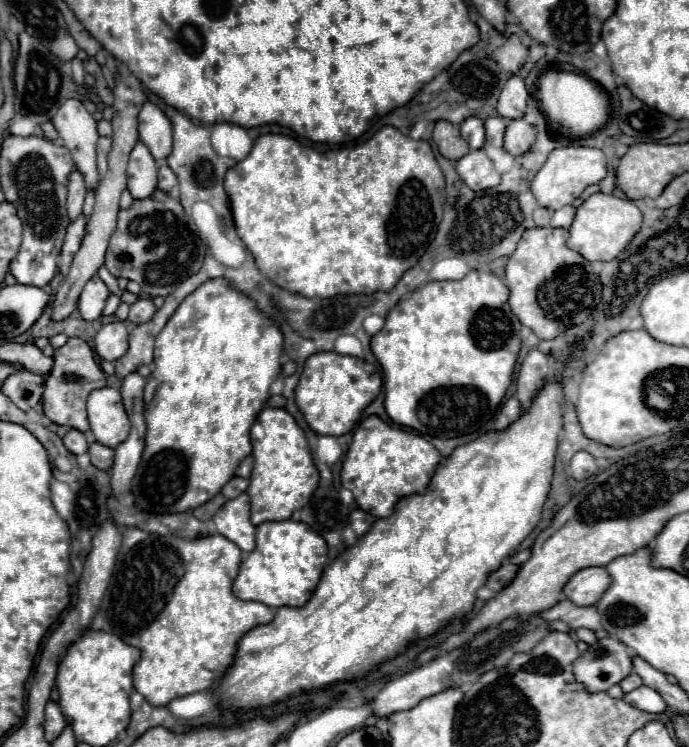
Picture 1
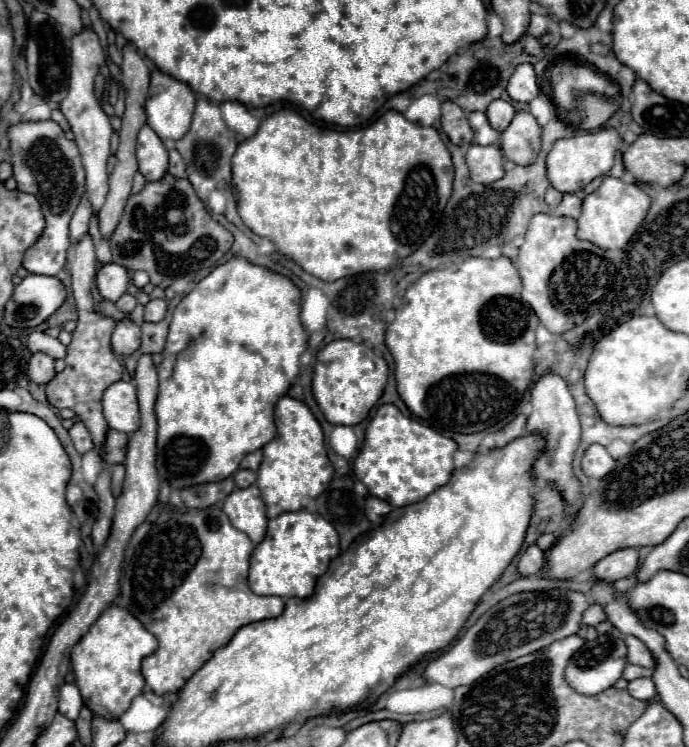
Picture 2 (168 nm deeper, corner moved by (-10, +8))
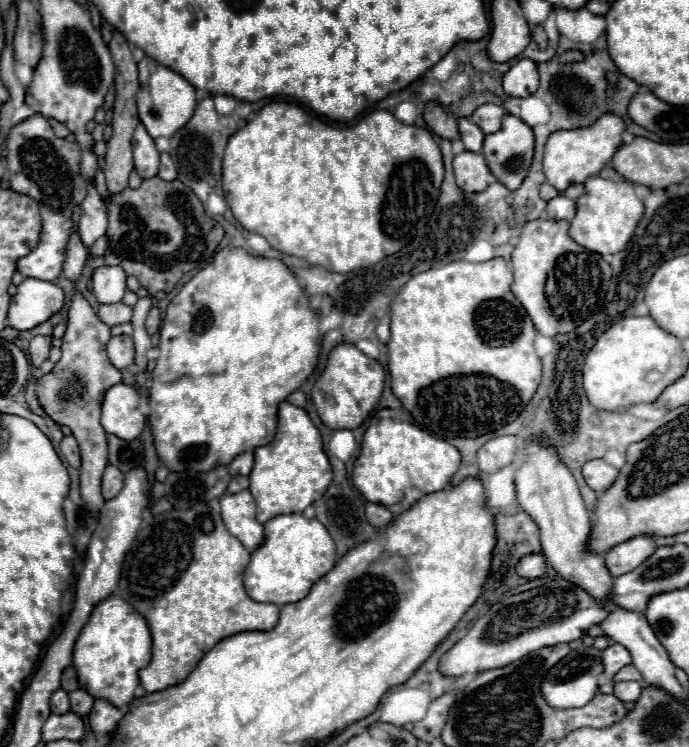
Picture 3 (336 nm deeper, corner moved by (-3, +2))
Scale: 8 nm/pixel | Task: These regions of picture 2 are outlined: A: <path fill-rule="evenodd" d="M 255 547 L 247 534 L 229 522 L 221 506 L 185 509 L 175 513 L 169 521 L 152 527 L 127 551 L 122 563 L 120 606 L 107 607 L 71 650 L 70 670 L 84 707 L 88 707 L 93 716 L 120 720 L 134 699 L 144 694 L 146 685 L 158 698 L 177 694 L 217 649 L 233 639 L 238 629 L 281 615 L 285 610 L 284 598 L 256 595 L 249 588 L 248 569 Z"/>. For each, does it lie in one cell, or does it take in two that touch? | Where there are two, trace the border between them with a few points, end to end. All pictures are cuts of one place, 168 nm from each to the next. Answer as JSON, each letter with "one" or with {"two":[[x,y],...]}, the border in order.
{"A":{"two":[[120,606],[126,608],[156,639],[155,650],[140,662],[140,672],[146,684]]}}

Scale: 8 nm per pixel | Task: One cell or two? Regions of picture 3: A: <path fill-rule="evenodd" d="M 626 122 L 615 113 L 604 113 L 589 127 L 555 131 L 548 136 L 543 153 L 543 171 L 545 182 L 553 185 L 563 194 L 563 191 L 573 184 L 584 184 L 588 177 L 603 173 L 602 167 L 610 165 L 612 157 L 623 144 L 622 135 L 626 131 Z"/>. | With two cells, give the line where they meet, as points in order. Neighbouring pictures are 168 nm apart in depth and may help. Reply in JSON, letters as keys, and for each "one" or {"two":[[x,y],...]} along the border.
{"A":"one"}

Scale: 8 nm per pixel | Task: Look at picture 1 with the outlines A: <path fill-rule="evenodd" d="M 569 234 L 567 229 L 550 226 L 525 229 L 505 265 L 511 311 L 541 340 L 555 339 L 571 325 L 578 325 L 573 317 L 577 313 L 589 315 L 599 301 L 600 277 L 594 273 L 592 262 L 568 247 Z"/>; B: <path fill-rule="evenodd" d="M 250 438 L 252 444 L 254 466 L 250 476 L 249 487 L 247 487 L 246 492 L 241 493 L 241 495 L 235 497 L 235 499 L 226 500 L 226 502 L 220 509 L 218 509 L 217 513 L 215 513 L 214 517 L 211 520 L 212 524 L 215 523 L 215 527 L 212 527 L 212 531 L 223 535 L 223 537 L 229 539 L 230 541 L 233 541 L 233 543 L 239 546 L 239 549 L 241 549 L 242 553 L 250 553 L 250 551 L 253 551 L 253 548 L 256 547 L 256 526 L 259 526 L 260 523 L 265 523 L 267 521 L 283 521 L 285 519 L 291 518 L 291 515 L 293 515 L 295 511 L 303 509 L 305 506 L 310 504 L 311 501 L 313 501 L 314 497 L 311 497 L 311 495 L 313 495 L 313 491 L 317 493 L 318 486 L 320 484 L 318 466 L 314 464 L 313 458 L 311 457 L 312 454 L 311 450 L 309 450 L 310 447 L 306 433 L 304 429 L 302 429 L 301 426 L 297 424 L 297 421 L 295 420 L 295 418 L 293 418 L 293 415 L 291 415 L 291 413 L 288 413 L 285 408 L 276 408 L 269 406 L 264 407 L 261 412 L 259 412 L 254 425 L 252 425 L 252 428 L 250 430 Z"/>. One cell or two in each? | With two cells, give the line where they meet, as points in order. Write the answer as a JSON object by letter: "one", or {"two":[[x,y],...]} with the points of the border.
{"A":"one","B":{"two":[[246,492],[249,497],[249,518],[256,525]]}}

